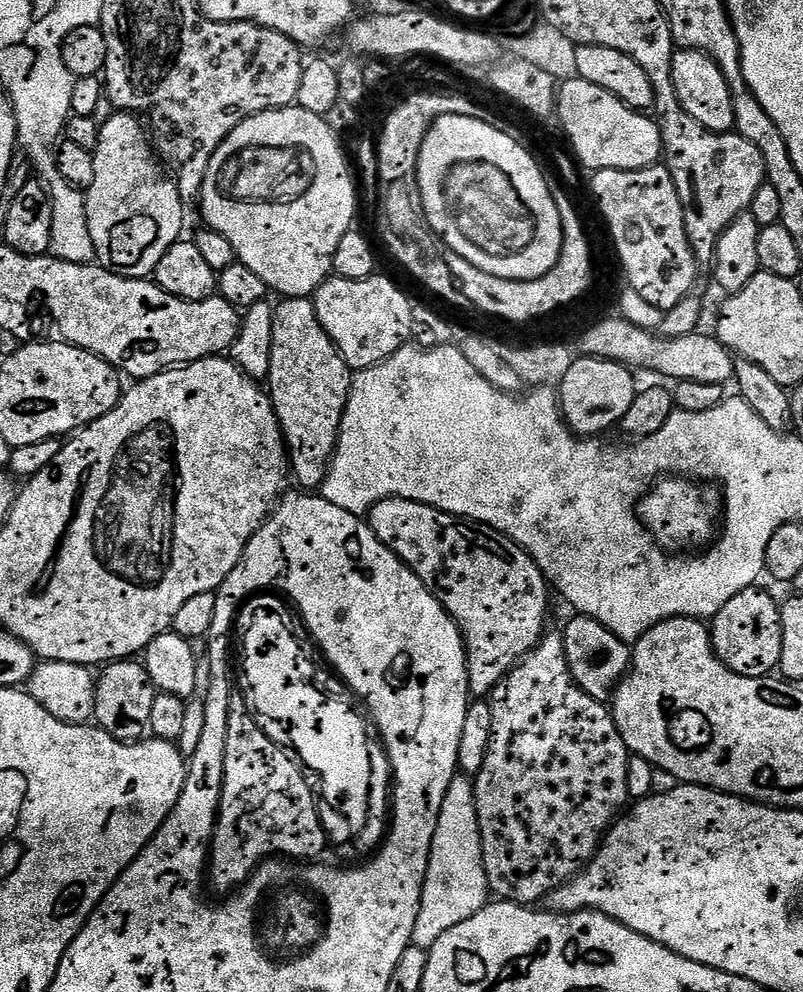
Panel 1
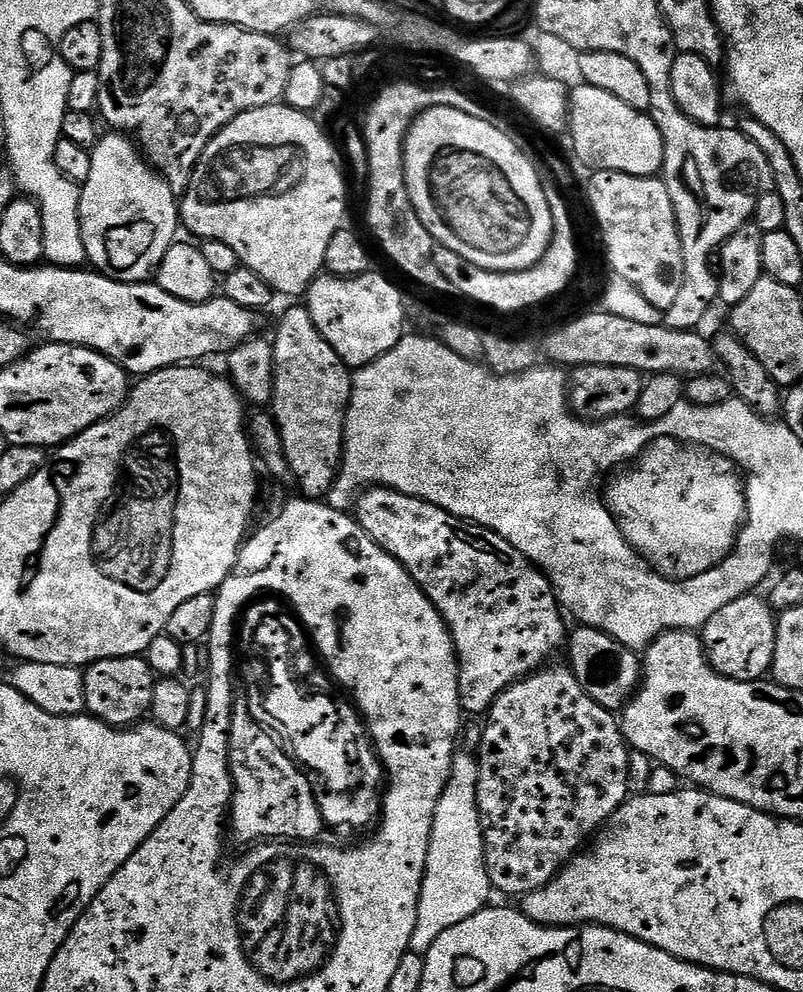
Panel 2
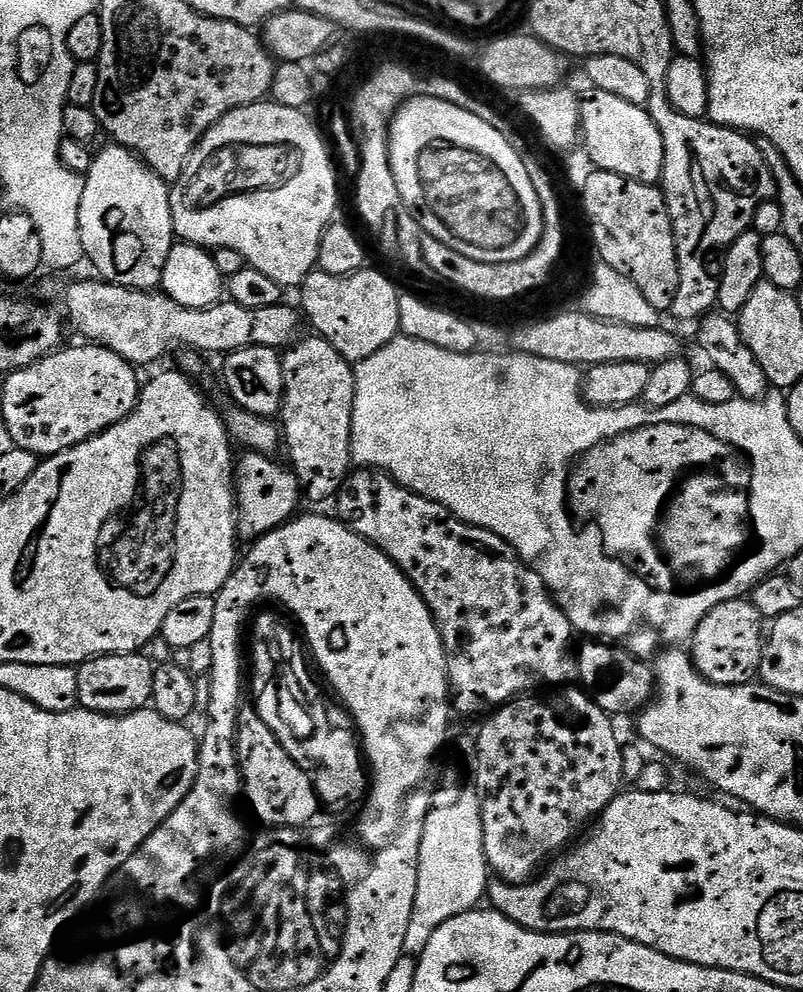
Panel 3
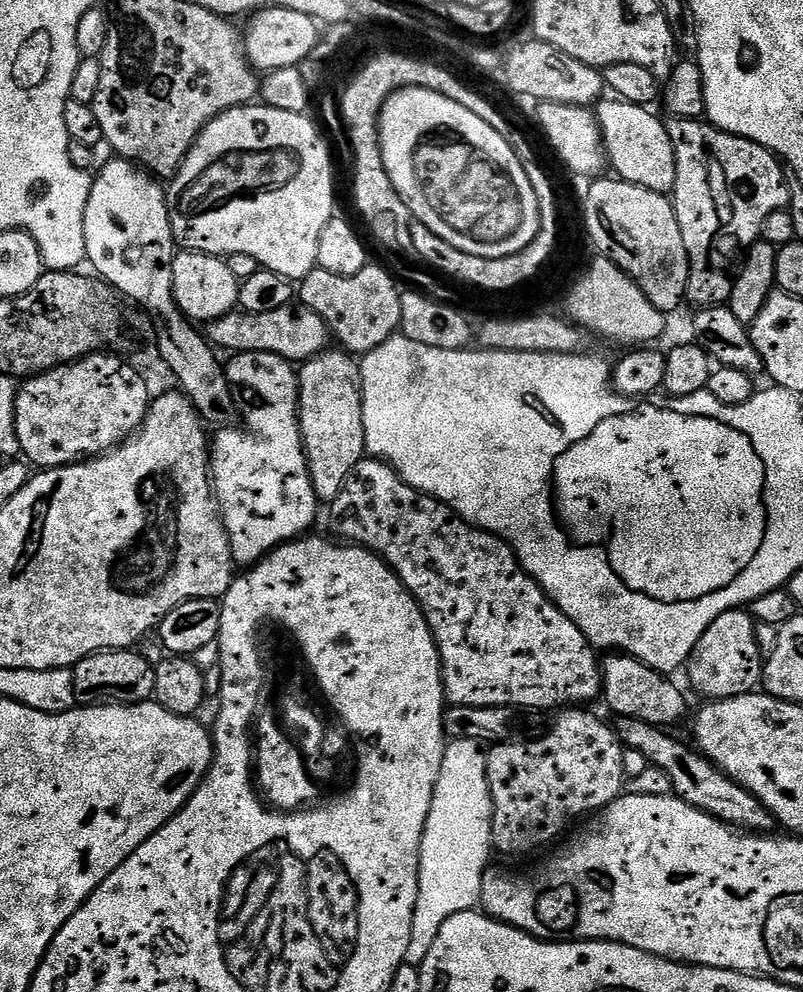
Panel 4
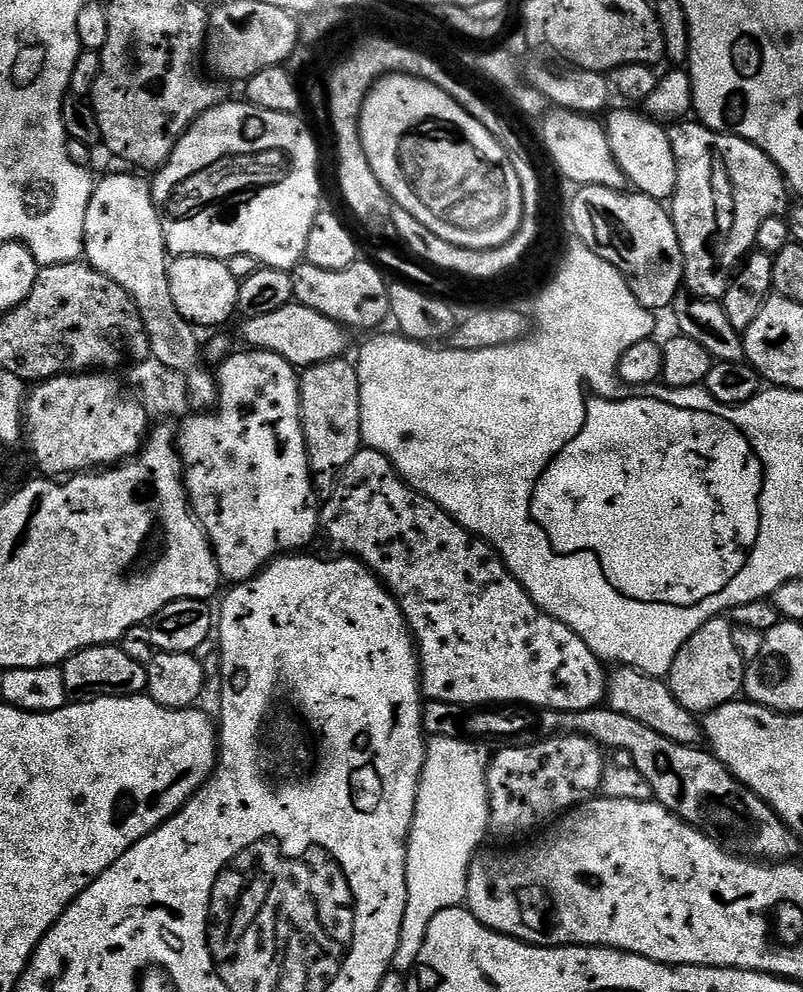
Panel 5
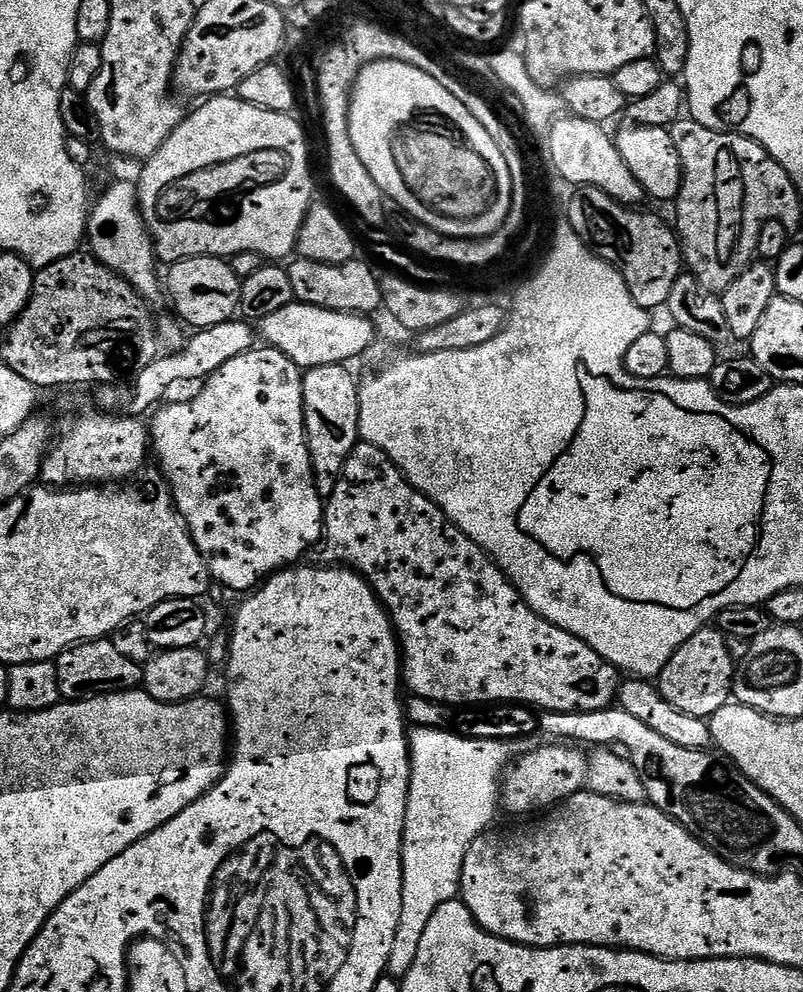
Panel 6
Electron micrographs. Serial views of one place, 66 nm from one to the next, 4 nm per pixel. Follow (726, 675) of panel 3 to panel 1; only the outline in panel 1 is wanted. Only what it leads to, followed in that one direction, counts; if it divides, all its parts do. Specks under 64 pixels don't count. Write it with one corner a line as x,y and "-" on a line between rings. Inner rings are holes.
753,586
734,594
718,614
711,617
710,631
712,634
712,649
716,656
734,674
742,674
746,678
762,678
772,676
779,669
782,658
782,618
780,617
780,604
768,592
763,592
760,586

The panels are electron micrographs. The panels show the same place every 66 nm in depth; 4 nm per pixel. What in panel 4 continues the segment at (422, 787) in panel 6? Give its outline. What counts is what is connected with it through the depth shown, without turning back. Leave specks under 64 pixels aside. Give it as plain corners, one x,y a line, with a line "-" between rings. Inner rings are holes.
453,739
444,749
440,769
432,786
432,799
428,801
428,817
420,838
420,862
416,869
418,896
412,914
405,961
417,966
423,964
426,954
436,937
437,930
446,918
459,912
471,912
480,904
480,882
488,864
492,847
492,795
485,784
484,769
472,764
473,741

